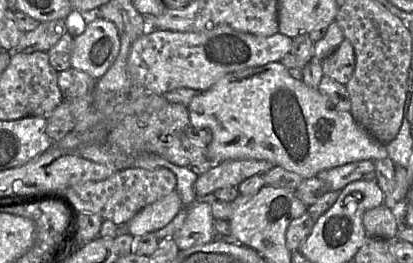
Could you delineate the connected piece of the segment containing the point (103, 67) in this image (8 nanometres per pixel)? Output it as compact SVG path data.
M102 17L88 23L84 30L74 36L70 66L86 72L94 79L101 78L114 62L120 49L120 39L115 24Z

